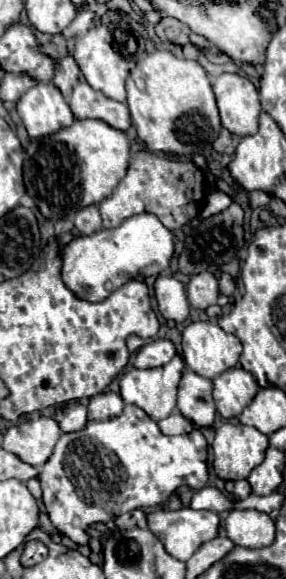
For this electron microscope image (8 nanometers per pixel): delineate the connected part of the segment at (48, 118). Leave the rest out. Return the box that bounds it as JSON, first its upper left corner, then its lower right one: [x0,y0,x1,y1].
[17,84,73,138]

